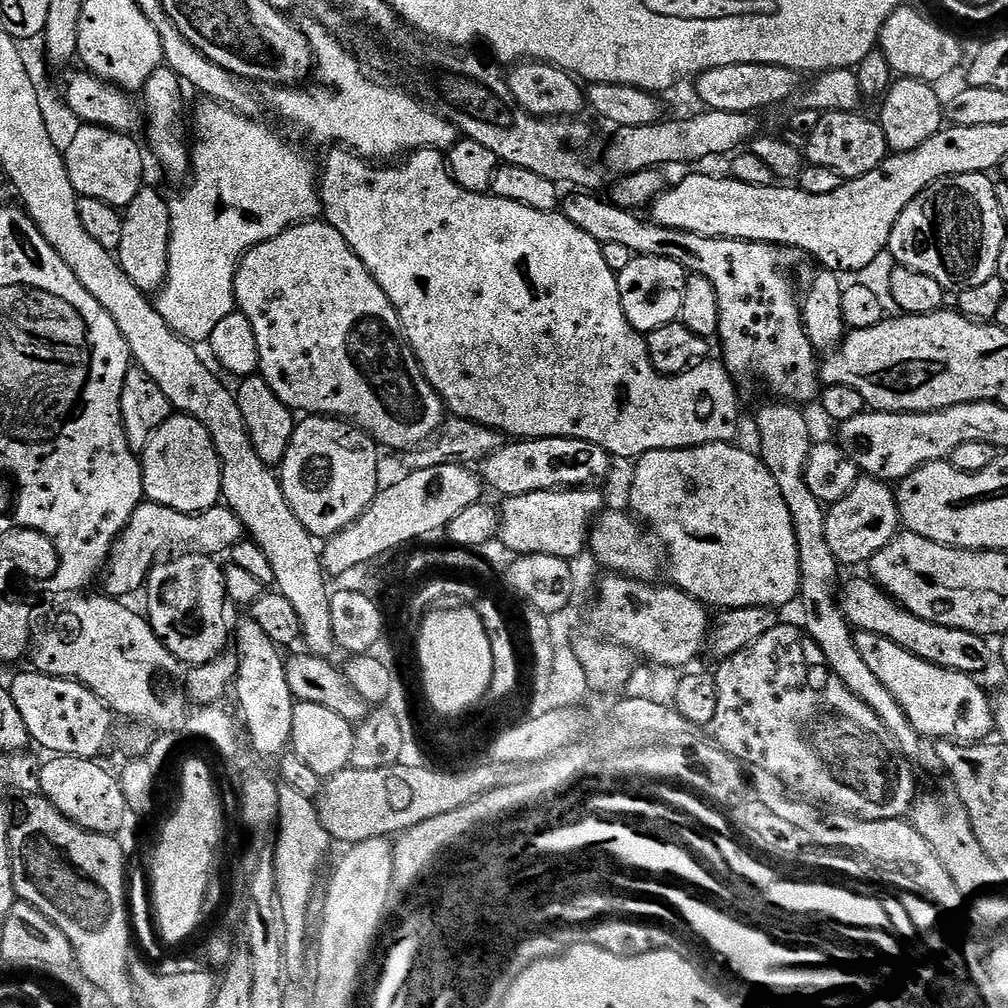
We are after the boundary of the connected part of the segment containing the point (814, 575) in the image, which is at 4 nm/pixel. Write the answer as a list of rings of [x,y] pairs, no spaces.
[[[791,402],[772,403],[776,404],[764,404],[756,412],[756,432],[760,435],[758,455],[770,470],[780,496],[790,510],[800,559],[798,604],[804,607],[802,627],[809,638],[820,647],[832,672],[838,674],[840,681],[857,698],[866,702],[870,710],[878,714],[886,730],[896,739],[896,745],[900,747],[900,751],[909,758],[915,758],[920,752],[920,743],[922,743],[920,733],[914,730],[902,706],[894,702],[894,694],[890,694],[890,690],[886,690],[886,686],[882,686],[882,682],[878,682],[878,678],[870,674],[870,668],[866,666],[866,662],[862,662],[862,654],[858,654],[856,649],[854,629],[840,609],[838,580],[836,584],[838,561],[830,550],[830,542],[826,542],[826,508],[818,502],[818,498],[814,498],[814,494],[810,494],[810,486],[806,486],[804,481],[804,467],[808,461],[808,452],[814,443],[812,432],[808,429],[809,417]]]

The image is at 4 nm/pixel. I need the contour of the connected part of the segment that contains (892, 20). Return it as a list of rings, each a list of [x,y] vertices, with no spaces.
[[[901,6],[885,16],[878,50],[886,54],[893,73],[909,80],[944,80],[960,64],[960,44],[944,28],[931,24],[920,12]]]

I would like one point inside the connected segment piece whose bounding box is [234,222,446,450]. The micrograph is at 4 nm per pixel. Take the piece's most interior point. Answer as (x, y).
(330, 343)

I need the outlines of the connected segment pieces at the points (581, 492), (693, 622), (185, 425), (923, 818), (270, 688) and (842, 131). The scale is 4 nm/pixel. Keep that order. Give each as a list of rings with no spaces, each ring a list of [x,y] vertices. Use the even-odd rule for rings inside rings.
[[[585,486],[582,488],[551,488],[550,490],[538,490],[537,492],[531,492],[530,494],[522,494],[521,496],[509,496],[503,501],[504,508],[499,509],[500,513],[500,529],[498,531],[498,539],[505,545],[509,553],[519,554],[522,556],[529,556],[529,554],[550,554],[554,558],[562,558],[569,562],[575,561],[575,556],[580,556],[590,544],[590,533],[594,521],[605,511],[606,505],[604,505],[604,496],[599,492],[599,487]]]
[[[604,574],[606,576],[602,577],[600,580],[600,593],[596,596],[596,609],[593,610],[592,616],[596,619],[596,624],[601,628],[603,635],[607,637],[609,641],[623,645],[624,648],[629,648],[634,654],[639,654],[645,656],[643,658],[645,661],[651,662],[656,666],[663,666],[670,669],[680,670],[685,666],[683,664],[688,664],[696,655],[700,652],[700,647],[703,649],[705,647],[706,641],[710,635],[710,616],[708,620],[709,609],[705,605],[701,604],[699,600],[694,599],[693,596],[688,595],[688,593],[683,592],[681,588],[675,586],[669,586],[667,583],[664,584],[652,584],[656,582],[649,582],[644,578],[637,578],[635,576],[622,576],[619,574]]]
[[[173,414],[168,421],[150,438],[146,450],[142,454],[142,482],[144,495],[151,503],[170,506],[170,510],[198,513],[217,507],[221,503],[220,495],[220,459],[214,450],[214,442],[202,426],[194,418],[183,414]]]
[[[955,791],[932,792],[929,796],[923,794],[917,795],[912,801],[910,809],[910,823],[926,842],[942,858],[942,866],[950,870],[950,878],[958,882],[961,893],[976,892],[979,888],[996,888],[1003,882],[1005,873],[982,850],[982,842],[972,829],[972,823],[968,817],[967,810],[964,809],[964,803],[956,797]]]
[[[244,618],[237,628],[235,625],[234,651],[238,658],[234,696],[236,692],[236,704],[240,707],[238,716],[247,743],[249,740],[260,756],[279,758],[292,743],[294,706],[297,703],[290,690],[290,682],[286,682],[285,657],[280,657],[281,649],[262,631],[262,626],[250,618]]]
[[[863,111],[822,112],[818,118],[818,126],[810,130],[810,134],[803,141],[802,156],[808,164],[826,166],[826,170],[834,170],[841,181],[853,180],[862,174],[870,174],[890,155],[886,142],[886,134],[882,134],[879,119],[863,116]]]

